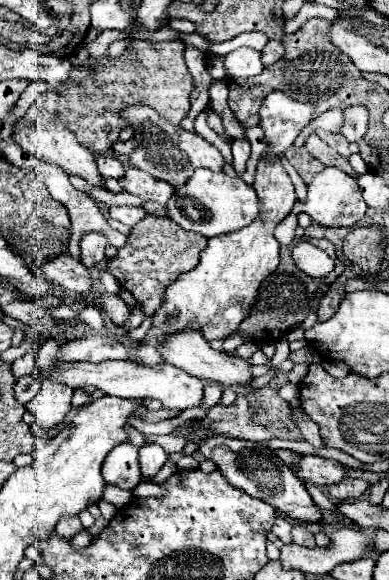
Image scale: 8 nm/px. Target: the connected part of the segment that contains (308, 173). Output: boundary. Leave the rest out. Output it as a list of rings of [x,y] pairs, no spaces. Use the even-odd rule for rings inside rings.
[[[289,147],[289,149],[285,151],[285,157],[287,157],[287,161],[295,167],[295,171],[301,175],[301,179],[303,179],[307,185],[311,183],[311,179],[313,179],[315,173],[319,173],[319,171],[325,169],[315,157],[311,157],[311,155],[307,153],[305,147],[301,147],[301,149]]]

